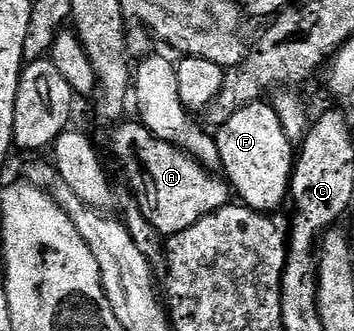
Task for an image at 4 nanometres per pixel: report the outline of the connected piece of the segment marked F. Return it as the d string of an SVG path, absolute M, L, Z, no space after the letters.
M260 100L241 108L241 112L233 115L225 125L218 127L219 162L223 165L222 173L229 183L234 197L249 209L262 212L273 212L284 201L288 201L291 192L291 176L295 172L296 147L285 134L281 120L277 120L277 112L270 101Z

